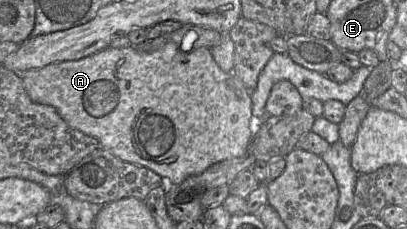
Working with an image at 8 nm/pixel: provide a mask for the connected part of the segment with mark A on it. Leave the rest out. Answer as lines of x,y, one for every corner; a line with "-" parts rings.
168,43
164,48
155,52
145,52
133,45
108,47
79,60
52,63
40,69
31,69
20,75
24,88
33,102
54,107
70,127
96,138
102,149
124,161
148,167
161,177
167,177
174,184
180,184
189,176
201,174
215,163
243,156
253,137
251,91
233,72
224,72
215,62
209,49
205,47
192,52
183,52
176,43

